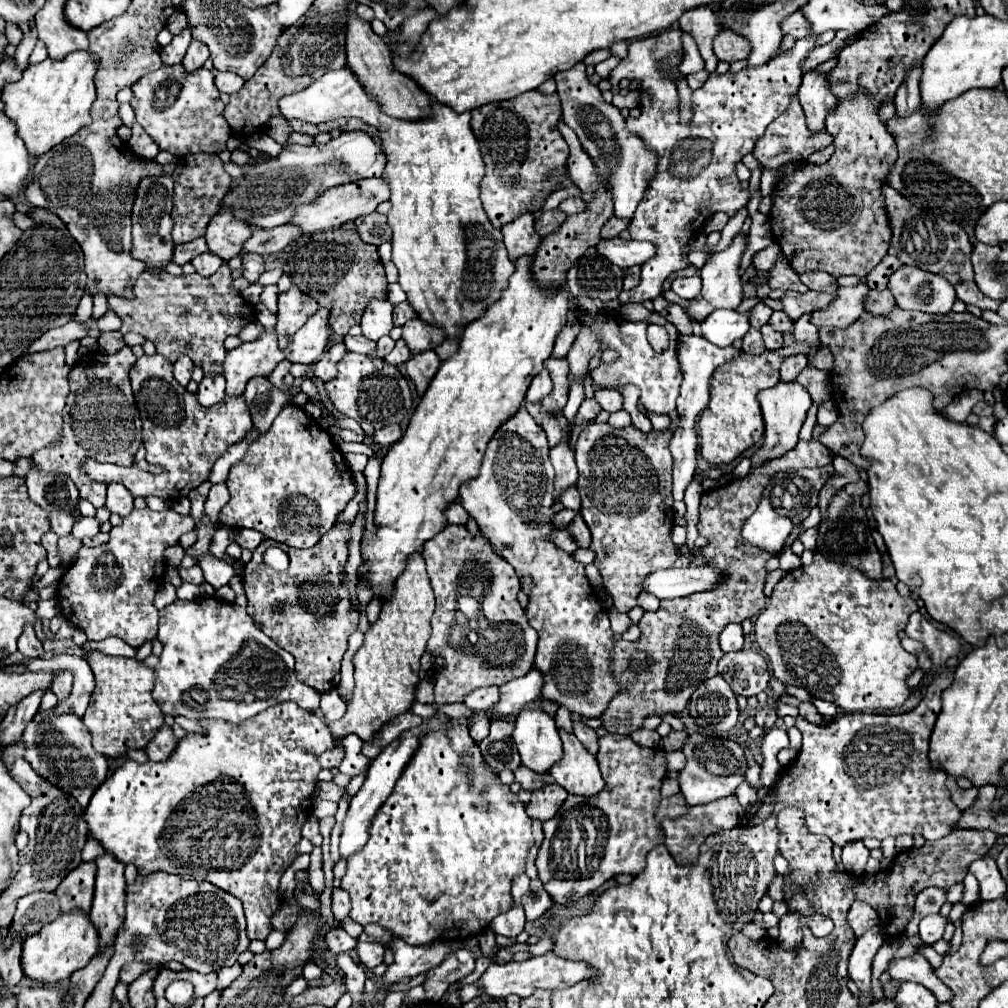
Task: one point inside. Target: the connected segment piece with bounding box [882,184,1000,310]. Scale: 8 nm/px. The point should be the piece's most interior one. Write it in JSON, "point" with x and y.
{"point":[918,239]}

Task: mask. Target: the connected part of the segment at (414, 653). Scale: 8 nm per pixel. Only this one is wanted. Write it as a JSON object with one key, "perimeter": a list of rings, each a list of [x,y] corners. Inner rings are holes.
{"perimeter":[[[414,552],[406,560],[404,572],[396,578],[394,592],[384,600],[380,616],[370,624],[364,644],[354,654],[354,696],[348,704],[348,712],[340,722],[328,724],[336,738],[344,734],[358,734],[362,740],[370,740],[390,718],[408,712],[414,702],[414,688],[418,684],[420,656],[424,654],[430,638],[430,616],[434,612],[434,592],[426,576],[426,564],[420,552]]]}

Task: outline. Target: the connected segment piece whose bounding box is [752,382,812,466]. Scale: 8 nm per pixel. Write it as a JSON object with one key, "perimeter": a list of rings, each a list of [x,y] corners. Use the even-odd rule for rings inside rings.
{"perimeter":[[[778,382],[778,386],[772,386],[768,390],[760,390],[758,402],[762,408],[764,422],[766,422],[766,434],[764,434],[762,448],[752,456],[752,466],[758,466],[768,458],[778,458],[796,446],[798,432],[804,424],[804,418],[806,418],[810,404],[812,404],[812,398],[810,398],[808,390],[804,386],[800,386],[798,382]]]}

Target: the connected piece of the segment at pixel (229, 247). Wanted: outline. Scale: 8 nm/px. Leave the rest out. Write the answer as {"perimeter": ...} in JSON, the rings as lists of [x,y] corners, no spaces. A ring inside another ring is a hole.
{"perimeter":[[[220,208],[214,218],[208,224],[206,230],[206,242],[208,250],[218,254],[224,262],[238,256],[242,250],[242,244],[252,236],[246,222],[238,220],[232,212],[232,208]]]}

